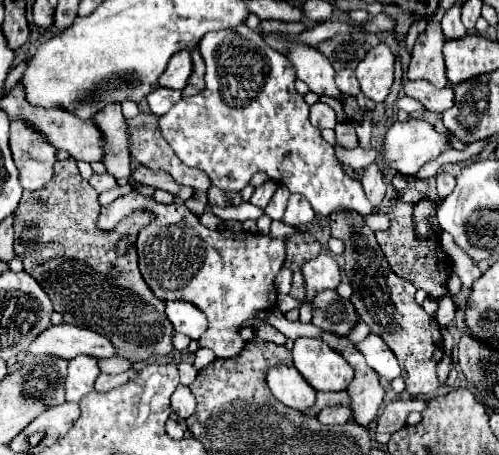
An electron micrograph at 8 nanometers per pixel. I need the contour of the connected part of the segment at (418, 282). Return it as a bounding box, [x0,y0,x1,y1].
[376,196,452,298]

